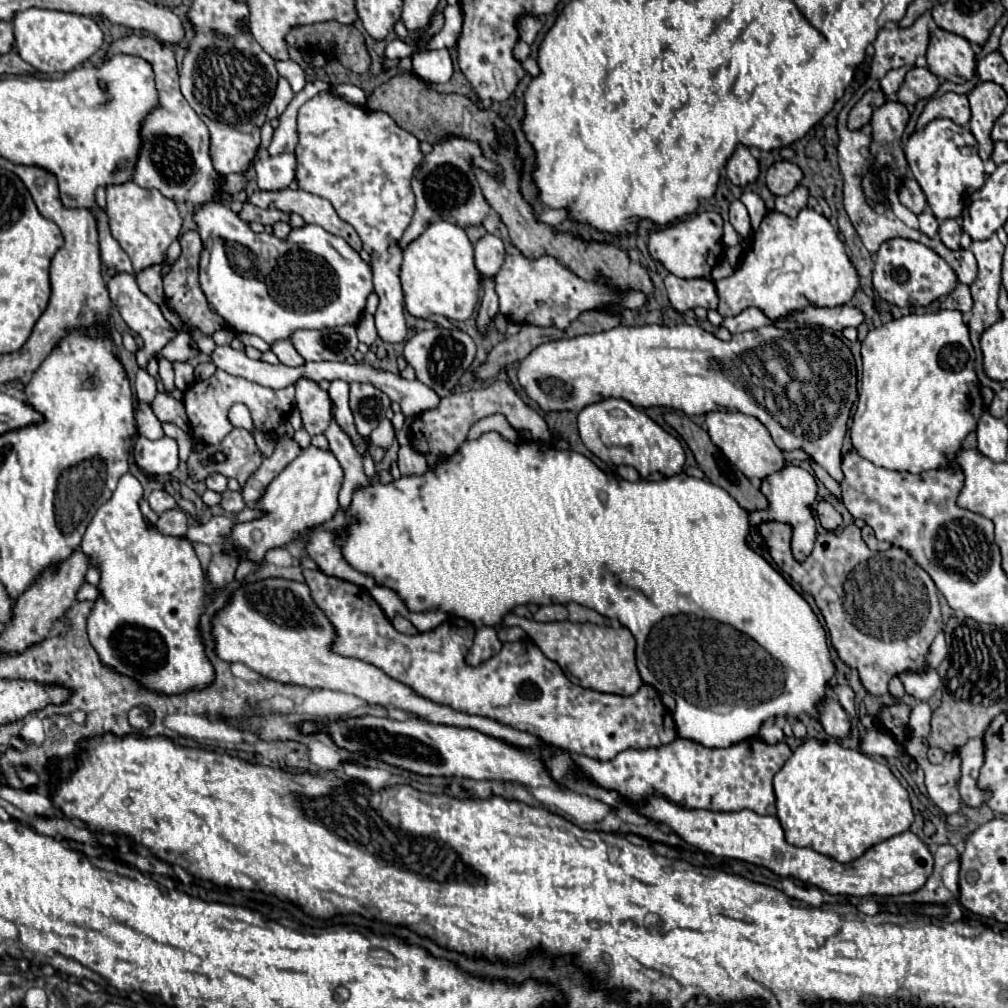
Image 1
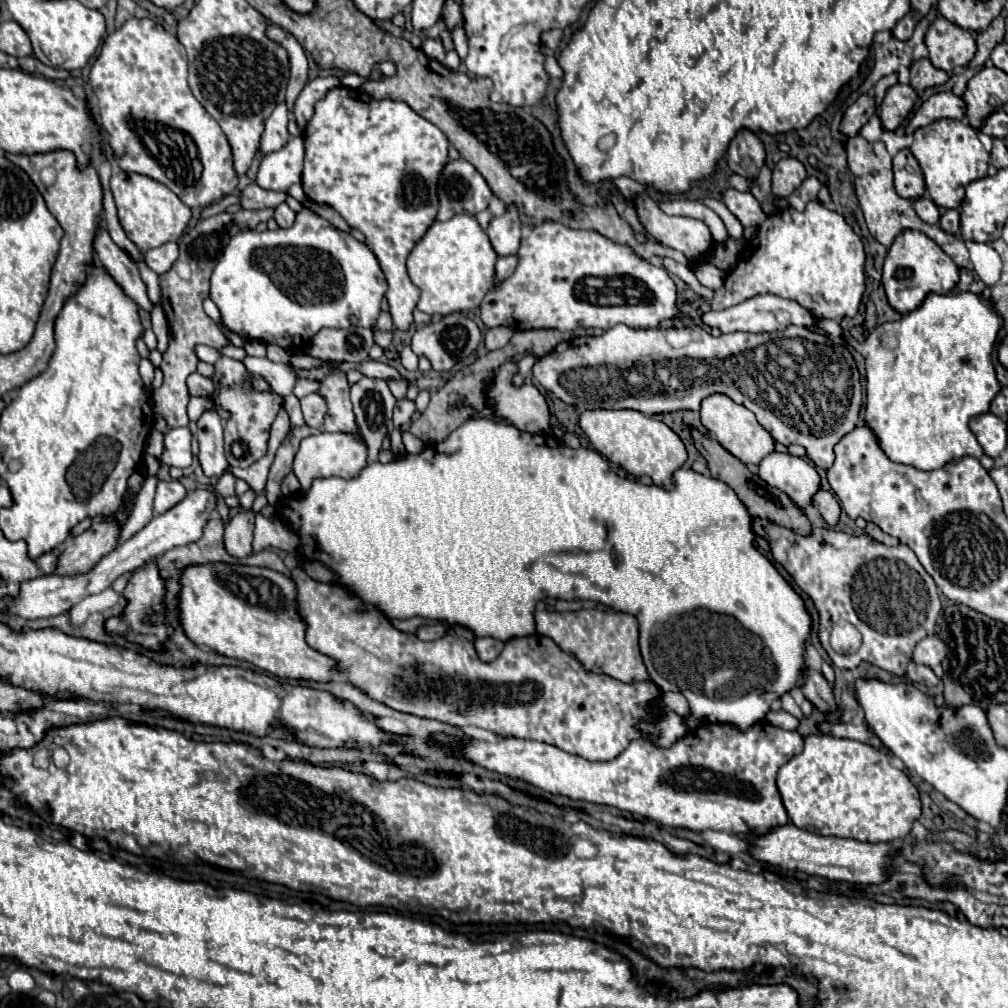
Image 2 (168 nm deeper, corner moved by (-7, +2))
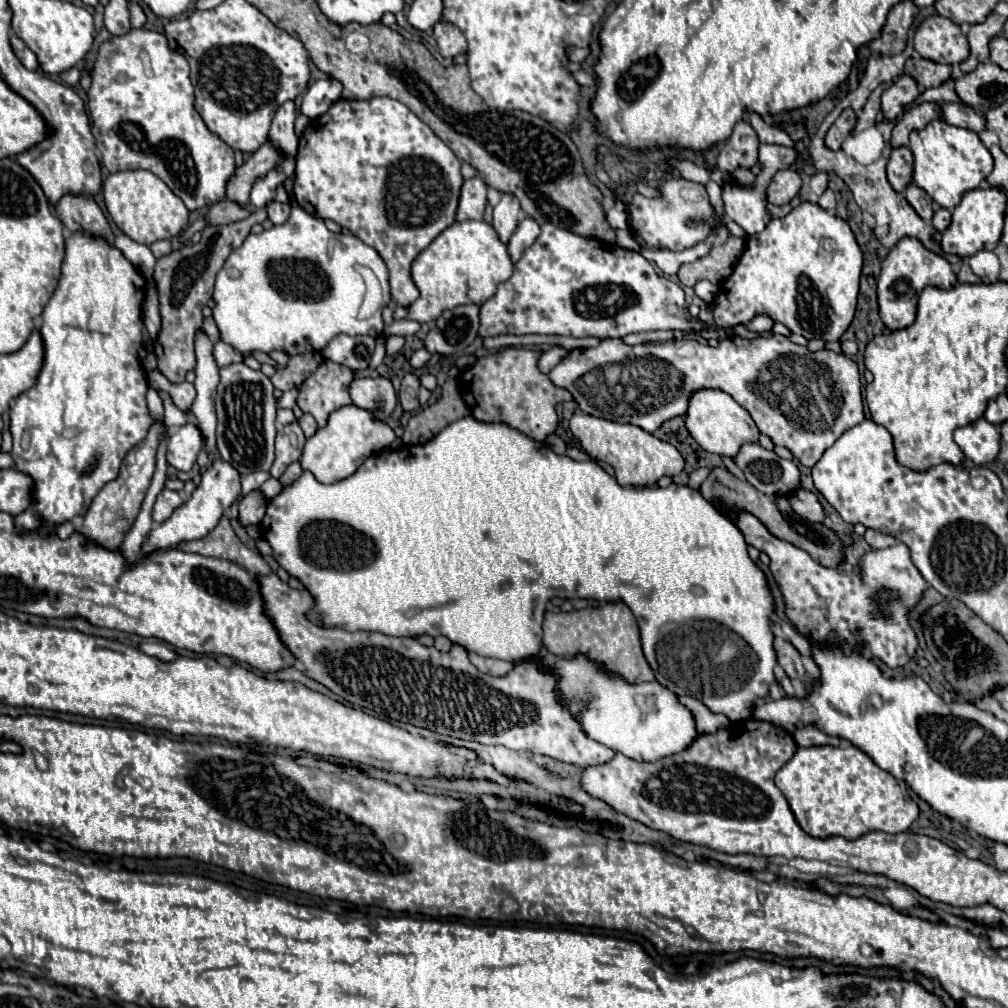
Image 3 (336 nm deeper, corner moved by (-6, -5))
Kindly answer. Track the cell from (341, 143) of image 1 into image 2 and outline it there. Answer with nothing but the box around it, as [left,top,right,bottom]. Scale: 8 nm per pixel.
[302,87,448,331]

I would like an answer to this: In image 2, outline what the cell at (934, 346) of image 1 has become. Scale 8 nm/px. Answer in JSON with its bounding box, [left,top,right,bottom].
[843,291,1002,471]

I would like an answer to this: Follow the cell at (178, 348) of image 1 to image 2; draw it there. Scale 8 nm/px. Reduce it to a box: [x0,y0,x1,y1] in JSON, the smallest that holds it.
[194,345,220,363]

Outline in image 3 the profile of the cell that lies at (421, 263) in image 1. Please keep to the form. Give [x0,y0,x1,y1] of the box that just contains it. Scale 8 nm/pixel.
[409,220,513,324]

